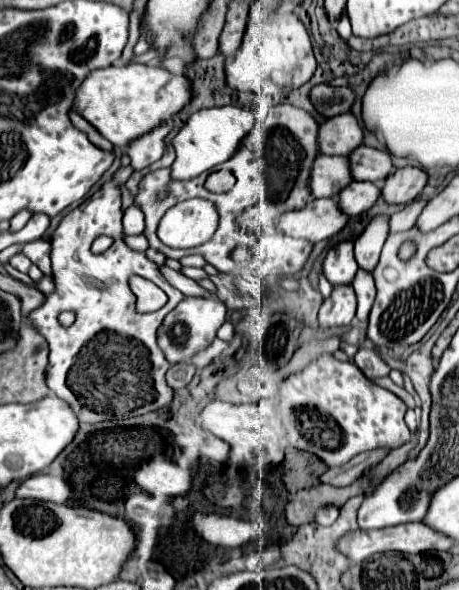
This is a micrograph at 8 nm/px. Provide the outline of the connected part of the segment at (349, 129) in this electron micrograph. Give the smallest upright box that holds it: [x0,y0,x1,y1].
[318,113,362,155]

